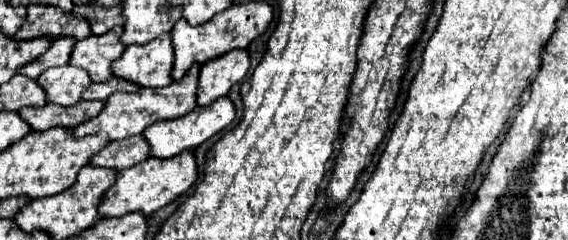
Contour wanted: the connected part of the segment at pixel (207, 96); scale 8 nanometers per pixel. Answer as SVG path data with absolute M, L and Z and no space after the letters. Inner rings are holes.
M229 51L219 59L211 59L211 63L203 63L199 73L197 103L205 107L217 97L227 95L229 89L247 75L249 65L249 51Z

